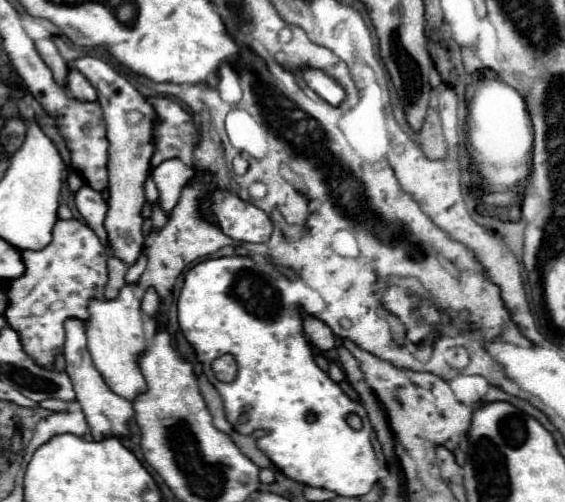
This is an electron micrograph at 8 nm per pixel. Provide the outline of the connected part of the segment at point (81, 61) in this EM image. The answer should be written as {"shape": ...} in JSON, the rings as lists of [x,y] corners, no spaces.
{"shape":[[[84,56],[74,60],[74,68],[80,70],[90,84],[98,90],[98,102],[104,110],[104,122],[108,130],[108,172],[110,172],[110,198],[108,198],[108,214],[106,214],[106,230],[112,254],[126,264],[134,264],[144,246],[142,232],[142,206],[144,198],[144,182],[150,174],[150,160],[154,154],[154,122],[156,112],[146,102],[146,98],[110,64],[100,58]]]}

